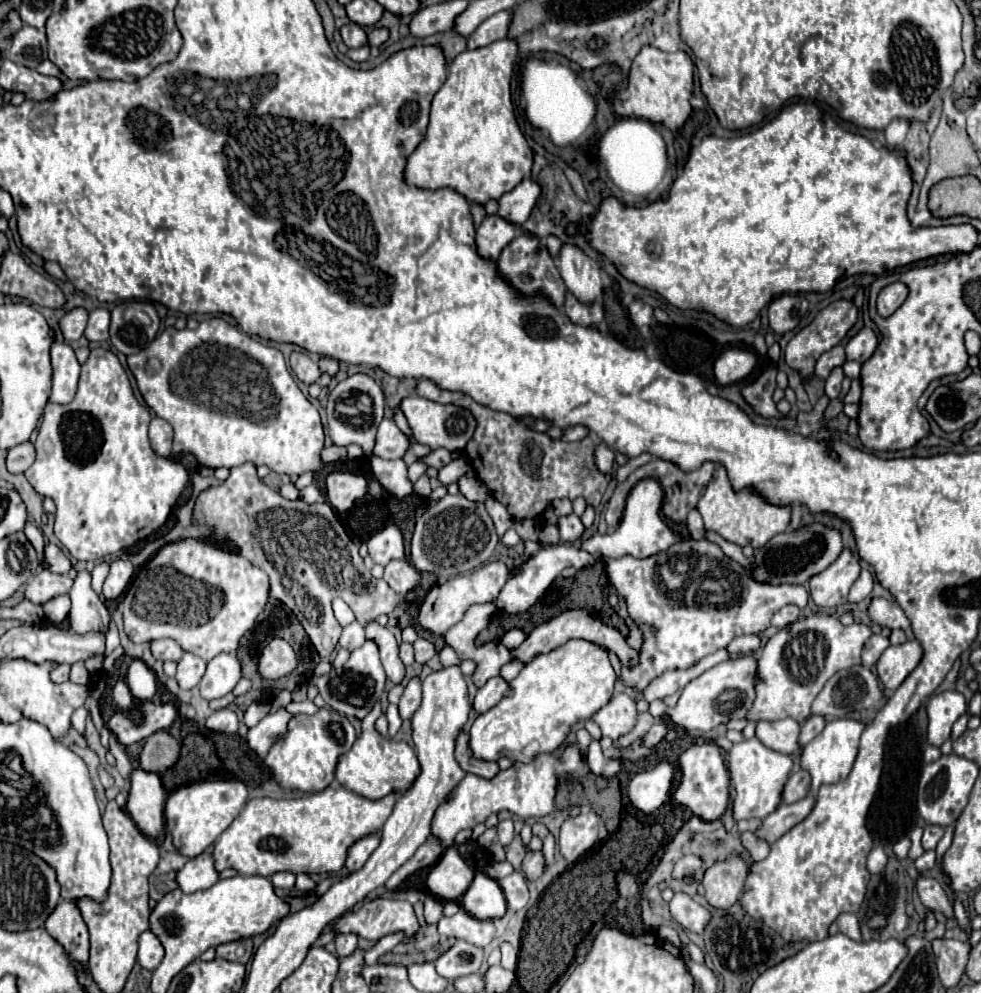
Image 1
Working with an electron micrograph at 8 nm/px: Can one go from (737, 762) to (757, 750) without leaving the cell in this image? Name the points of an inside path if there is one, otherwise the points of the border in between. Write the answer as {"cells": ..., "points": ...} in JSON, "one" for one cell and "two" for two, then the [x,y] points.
{"cells":"one","points":[[752,745]]}

